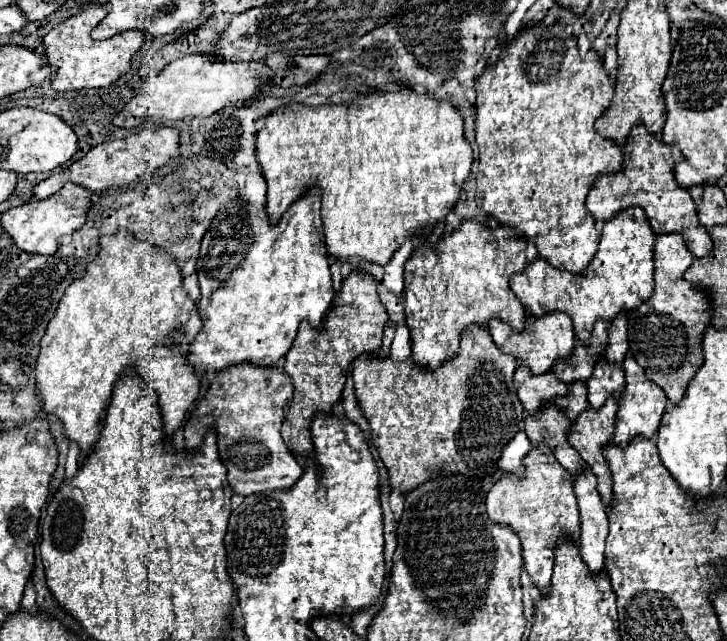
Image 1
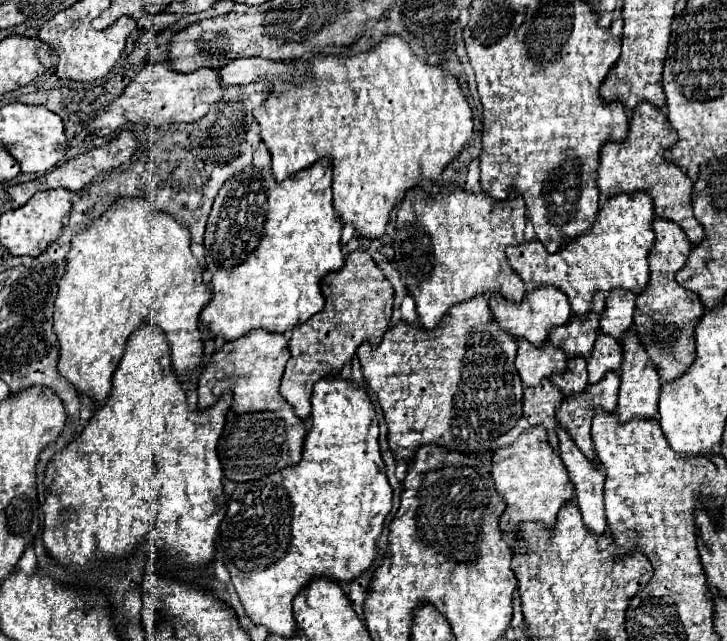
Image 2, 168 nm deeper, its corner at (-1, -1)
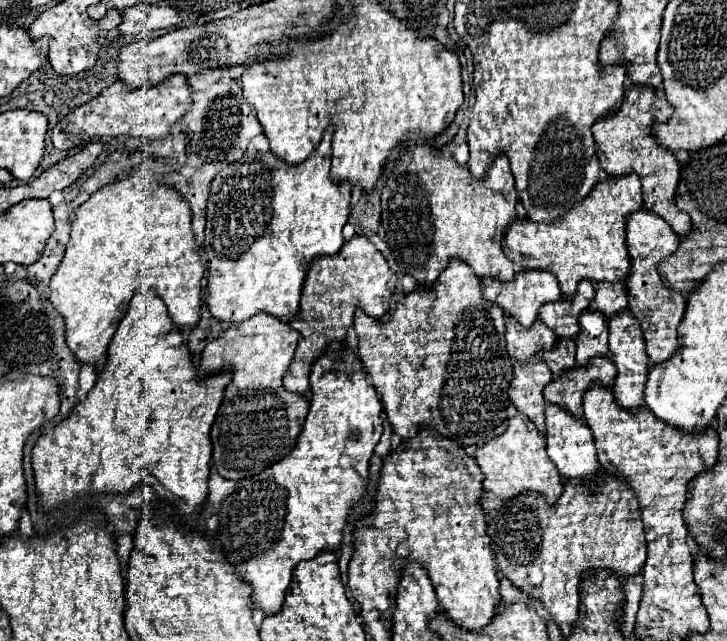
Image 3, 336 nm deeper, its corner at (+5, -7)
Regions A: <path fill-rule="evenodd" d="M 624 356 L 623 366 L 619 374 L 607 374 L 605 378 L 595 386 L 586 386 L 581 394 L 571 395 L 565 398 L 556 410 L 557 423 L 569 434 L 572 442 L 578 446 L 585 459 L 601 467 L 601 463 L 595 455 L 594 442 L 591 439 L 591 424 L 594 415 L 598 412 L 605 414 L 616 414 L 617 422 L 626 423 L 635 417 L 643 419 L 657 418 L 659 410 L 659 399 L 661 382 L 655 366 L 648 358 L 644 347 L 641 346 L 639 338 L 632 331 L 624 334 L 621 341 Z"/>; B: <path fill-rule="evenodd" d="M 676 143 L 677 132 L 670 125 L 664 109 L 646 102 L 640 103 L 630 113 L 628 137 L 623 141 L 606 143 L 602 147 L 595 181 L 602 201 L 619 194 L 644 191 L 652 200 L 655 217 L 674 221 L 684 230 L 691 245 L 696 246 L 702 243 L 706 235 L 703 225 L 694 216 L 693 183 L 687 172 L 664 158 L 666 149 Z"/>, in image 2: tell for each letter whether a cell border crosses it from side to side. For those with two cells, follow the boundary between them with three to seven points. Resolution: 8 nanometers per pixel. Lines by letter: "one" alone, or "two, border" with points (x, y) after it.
A: two, border (619, 374), (618, 394), (615, 413)
B: one

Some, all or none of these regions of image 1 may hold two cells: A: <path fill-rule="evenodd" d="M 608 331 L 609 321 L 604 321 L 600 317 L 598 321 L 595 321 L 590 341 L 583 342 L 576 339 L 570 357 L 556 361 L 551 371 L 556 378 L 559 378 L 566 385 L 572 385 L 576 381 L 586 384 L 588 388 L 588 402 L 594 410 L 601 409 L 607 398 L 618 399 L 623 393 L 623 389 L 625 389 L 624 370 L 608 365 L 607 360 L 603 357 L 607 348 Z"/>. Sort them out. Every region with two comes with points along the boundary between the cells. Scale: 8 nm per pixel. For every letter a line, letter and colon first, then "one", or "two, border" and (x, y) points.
A: two, border (602, 356), (595, 362), (593, 371), (586, 383)

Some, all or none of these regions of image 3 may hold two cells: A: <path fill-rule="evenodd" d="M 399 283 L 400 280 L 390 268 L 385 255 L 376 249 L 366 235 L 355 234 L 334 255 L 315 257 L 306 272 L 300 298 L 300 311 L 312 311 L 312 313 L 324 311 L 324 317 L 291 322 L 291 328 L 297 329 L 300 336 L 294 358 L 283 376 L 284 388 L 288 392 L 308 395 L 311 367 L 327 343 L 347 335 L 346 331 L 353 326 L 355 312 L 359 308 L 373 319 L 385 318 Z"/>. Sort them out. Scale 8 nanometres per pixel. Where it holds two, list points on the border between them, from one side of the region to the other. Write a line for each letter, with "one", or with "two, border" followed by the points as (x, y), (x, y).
A: one

